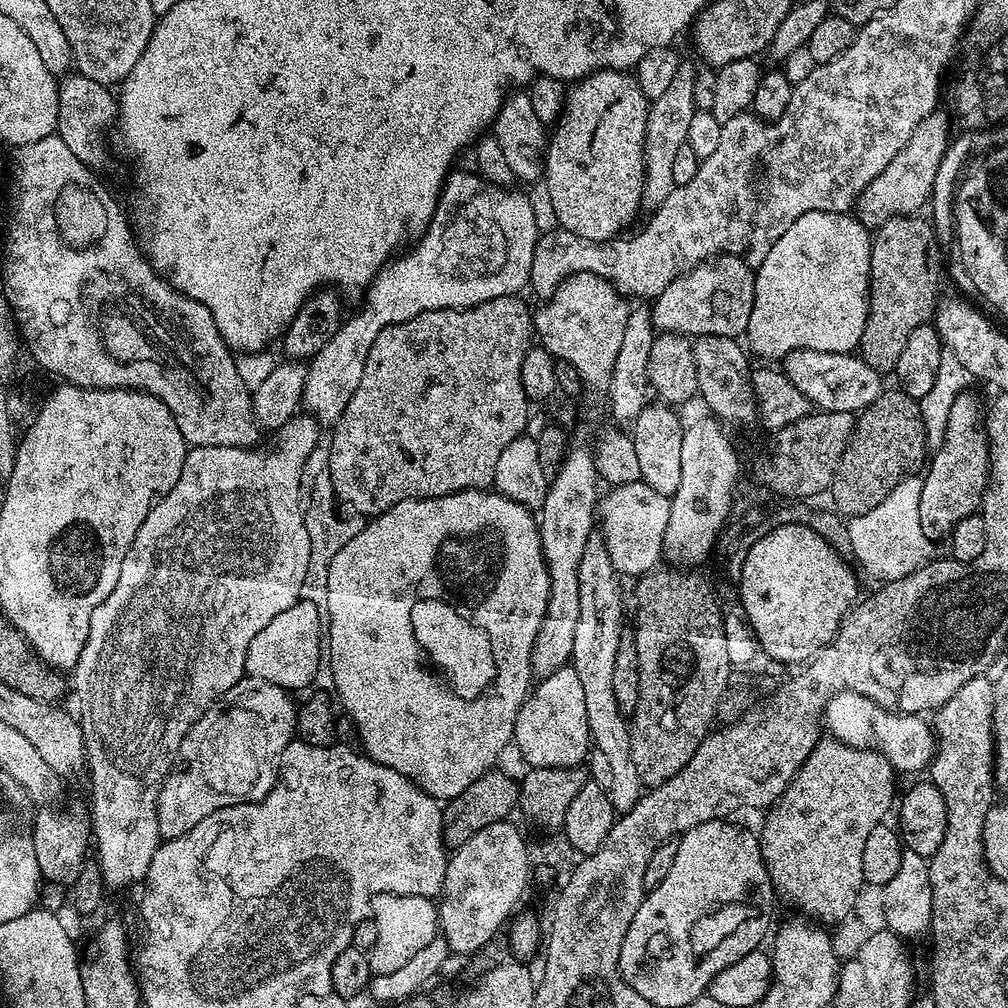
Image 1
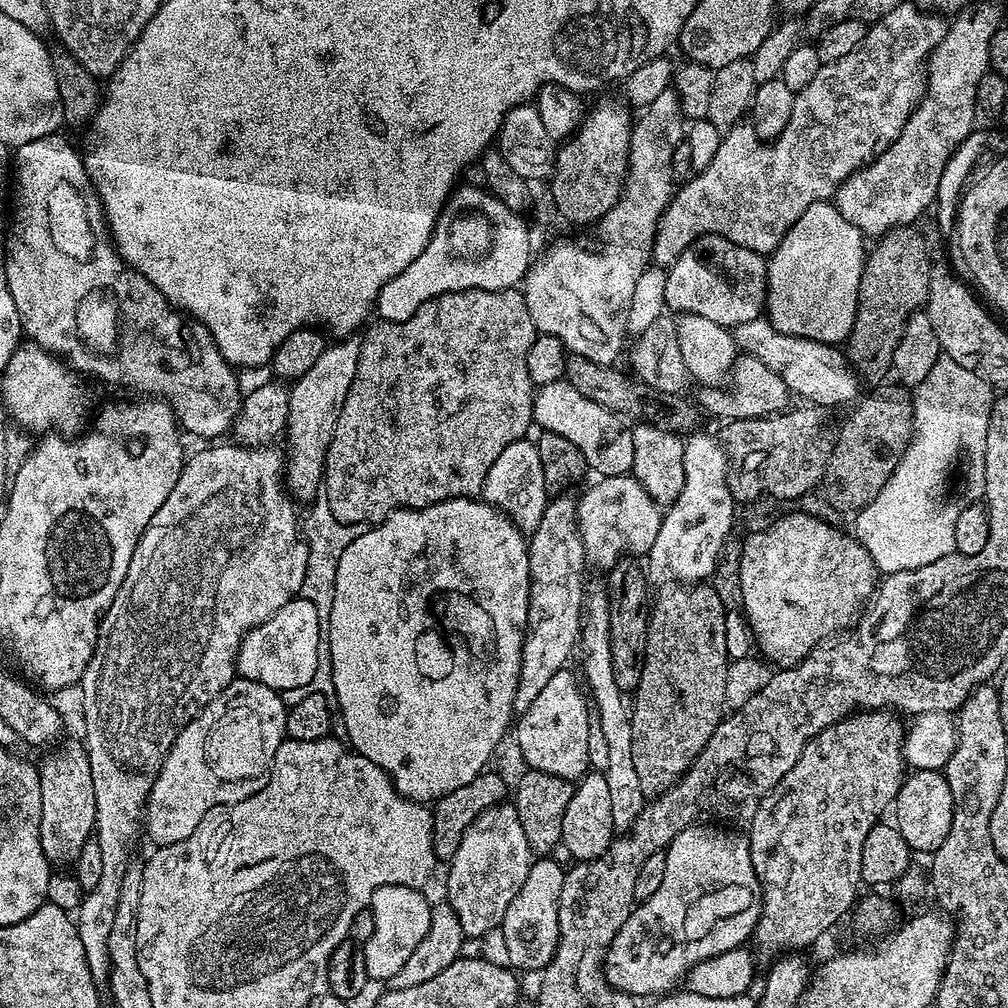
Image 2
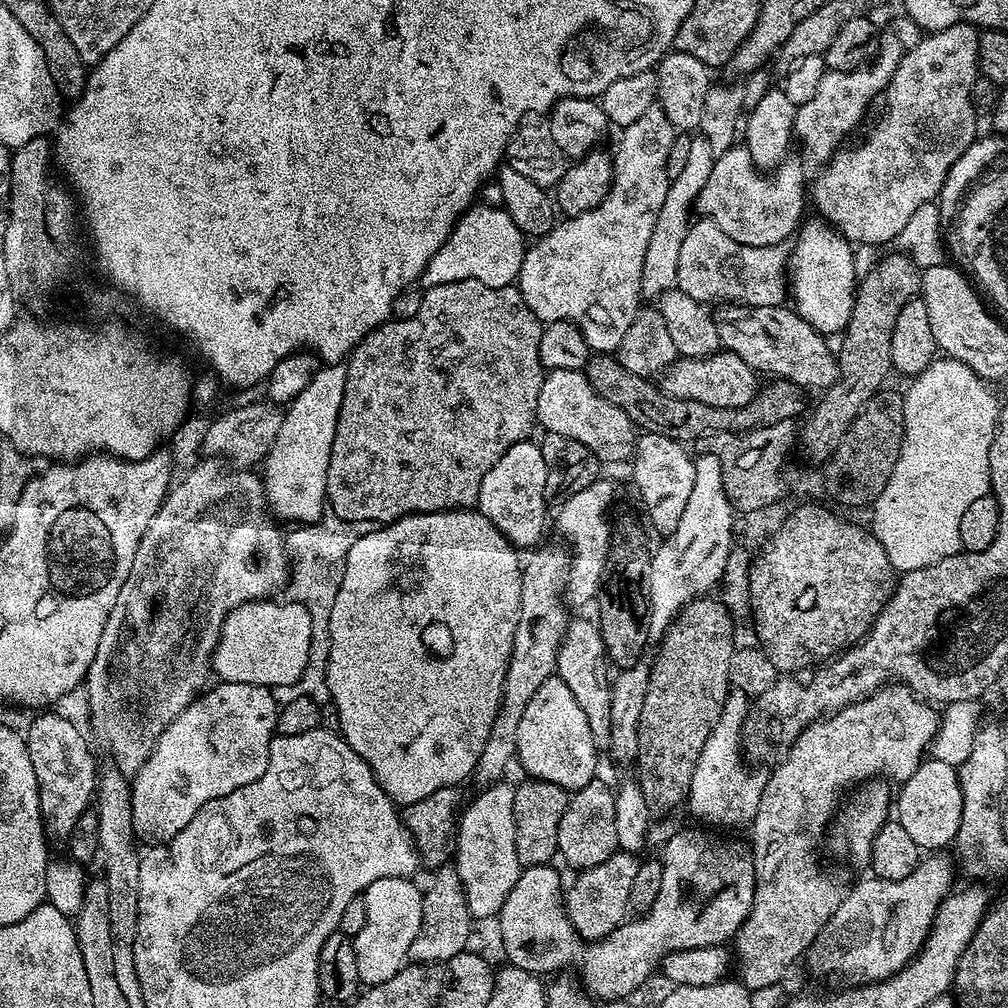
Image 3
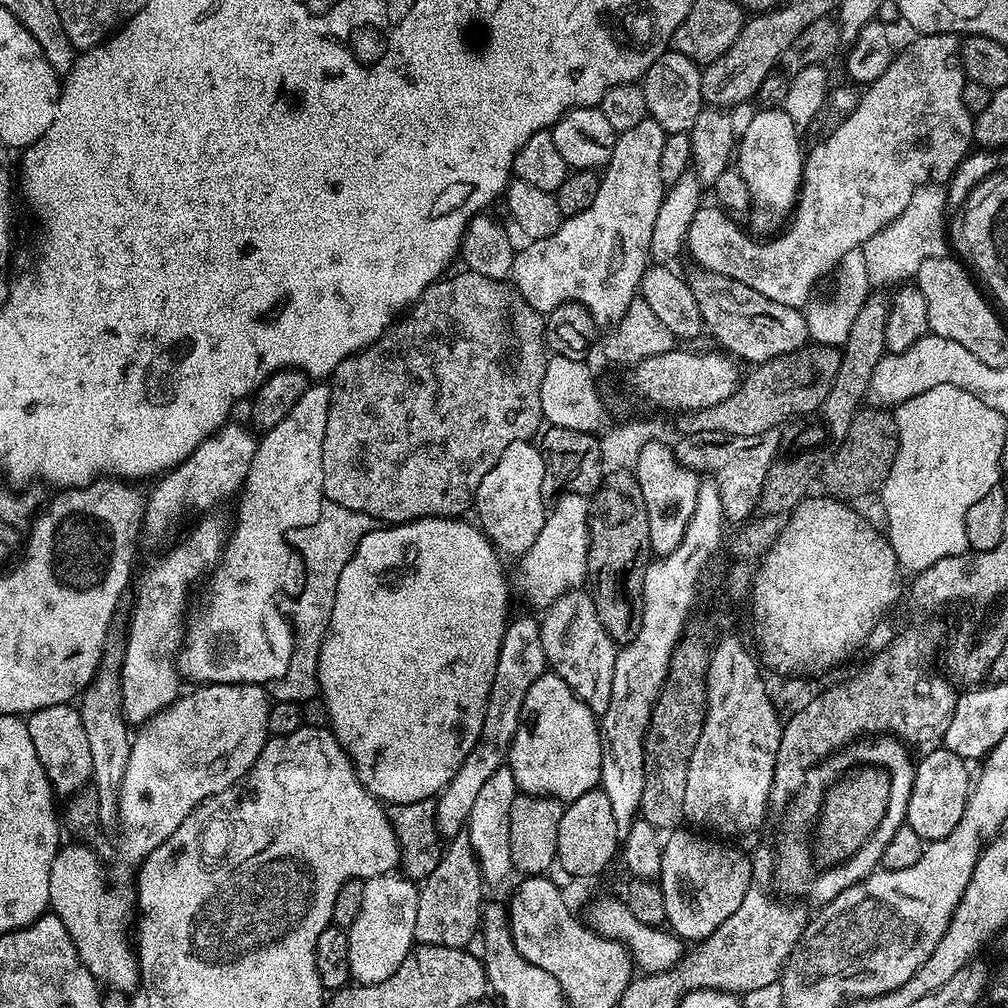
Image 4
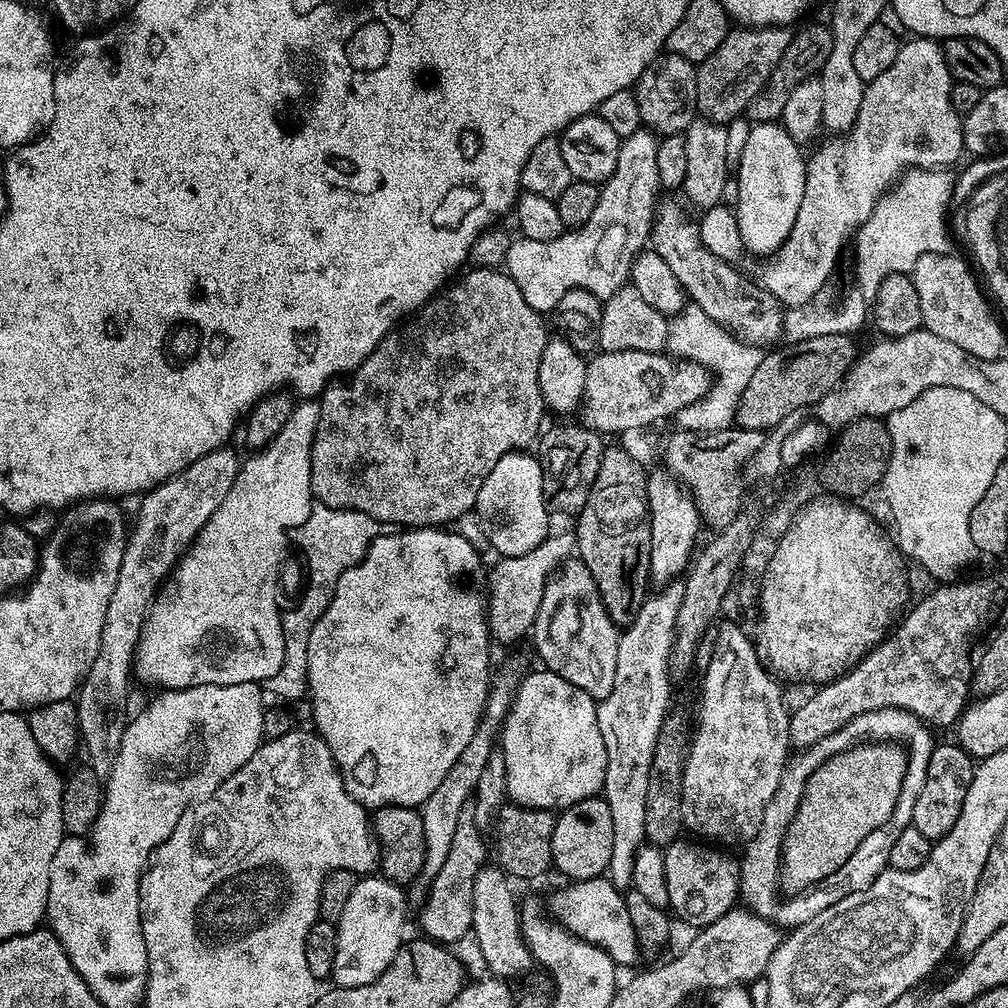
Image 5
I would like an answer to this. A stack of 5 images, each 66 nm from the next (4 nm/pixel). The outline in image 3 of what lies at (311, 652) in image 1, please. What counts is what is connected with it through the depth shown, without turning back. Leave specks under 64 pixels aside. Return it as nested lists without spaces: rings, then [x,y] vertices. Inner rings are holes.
[[[273,599],[253,600],[250,604],[243,604],[232,609],[224,617],[224,624],[220,627],[220,641],[212,651],[212,670],[223,683],[246,682],[247,684],[261,684],[264,688],[285,686],[300,680],[300,676],[307,668],[310,654],[310,630],[308,628],[310,614],[306,608],[298,608],[284,603],[281,608],[273,607]]]

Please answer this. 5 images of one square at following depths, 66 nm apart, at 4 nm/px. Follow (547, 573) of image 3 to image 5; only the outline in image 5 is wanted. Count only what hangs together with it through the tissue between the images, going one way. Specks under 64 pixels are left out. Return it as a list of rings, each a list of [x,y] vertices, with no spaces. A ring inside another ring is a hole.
[[[512,664],[506,665],[500,673],[498,672],[491,677],[486,706],[484,713],[480,716],[478,730],[474,730],[474,738],[470,738],[470,743],[464,747],[462,754],[458,754],[458,762],[450,766],[450,771],[446,773],[446,778],[442,778],[438,790],[434,790],[434,794],[430,794],[430,798],[426,798],[426,802],[419,809],[422,826],[426,830],[426,862],[423,870],[425,877],[434,877],[438,874],[438,870],[442,870],[442,862],[446,862],[446,854],[450,854],[454,829],[458,827],[458,818],[462,810],[469,807],[473,792],[478,786],[478,778],[481,777],[482,770],[486,768],[486,761],[490,758],[491,752],[498,748],[504,720],[508,716],[522,679],[522,672],[519,672]]]

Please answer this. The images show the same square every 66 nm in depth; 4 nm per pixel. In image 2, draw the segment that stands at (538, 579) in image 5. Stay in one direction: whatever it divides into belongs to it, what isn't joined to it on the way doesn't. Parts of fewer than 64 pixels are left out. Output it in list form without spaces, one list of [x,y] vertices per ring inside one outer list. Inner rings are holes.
[[[631,474],[601,476],[581,496],[576,506],[576,521],[584,547],[584,558],[589,565],[611,570],[621,563],[627,552],[643,557],[658,538],[662,508],[646,494],[640,481]]]

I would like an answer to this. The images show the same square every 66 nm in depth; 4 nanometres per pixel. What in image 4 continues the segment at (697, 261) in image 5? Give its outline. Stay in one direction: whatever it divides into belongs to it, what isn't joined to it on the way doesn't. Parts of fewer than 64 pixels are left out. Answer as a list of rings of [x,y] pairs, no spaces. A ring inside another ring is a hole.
[[[696,270],[687,281],[701,310],[703,327],[712,331],[713,338],[721,344],[719,347],[737,361],[749,360],[752,366],[765,364],[779,356],[789,356],[809,343],[805,313],[801,309],[770,302],[756,290],[722,274]]]

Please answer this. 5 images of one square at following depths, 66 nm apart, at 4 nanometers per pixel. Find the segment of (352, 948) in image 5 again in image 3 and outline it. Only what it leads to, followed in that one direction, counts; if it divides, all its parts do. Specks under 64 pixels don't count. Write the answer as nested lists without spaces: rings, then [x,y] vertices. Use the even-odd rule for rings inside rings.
[[[403,876],[378,878],[378,882],[370,882],[370,886],[362,893],[366,924],[352,937],[361,985],[381,984],[394,978],[394,974],[398,974],[408,960],[410,942],[414,942],[422,924],[424,894],[421,885],[416,885],[416,882]]]

